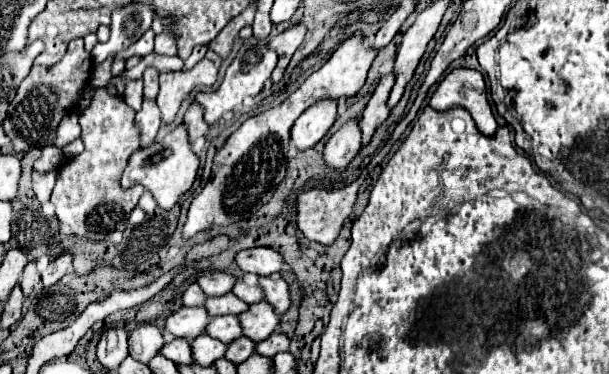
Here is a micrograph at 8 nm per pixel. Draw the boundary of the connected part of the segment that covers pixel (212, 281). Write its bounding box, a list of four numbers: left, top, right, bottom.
[196,271,236,295]

